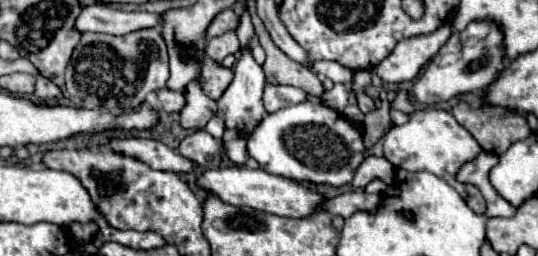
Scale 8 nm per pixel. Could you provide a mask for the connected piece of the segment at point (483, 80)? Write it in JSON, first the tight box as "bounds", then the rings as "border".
{"bounds":[409,21,505,105],"border":[[[473,21],[465,31],[459,33],[461,51],[453,63],[435,63],[435,57],[427,65],[425,73],[415,81],[409,97],[419,103],[435,105],[439,101],[449,101],[461,93],[485,89],[497,81],[499,73],[505,67],[505,45],[503,45],[503,27],[495,21]]]}

